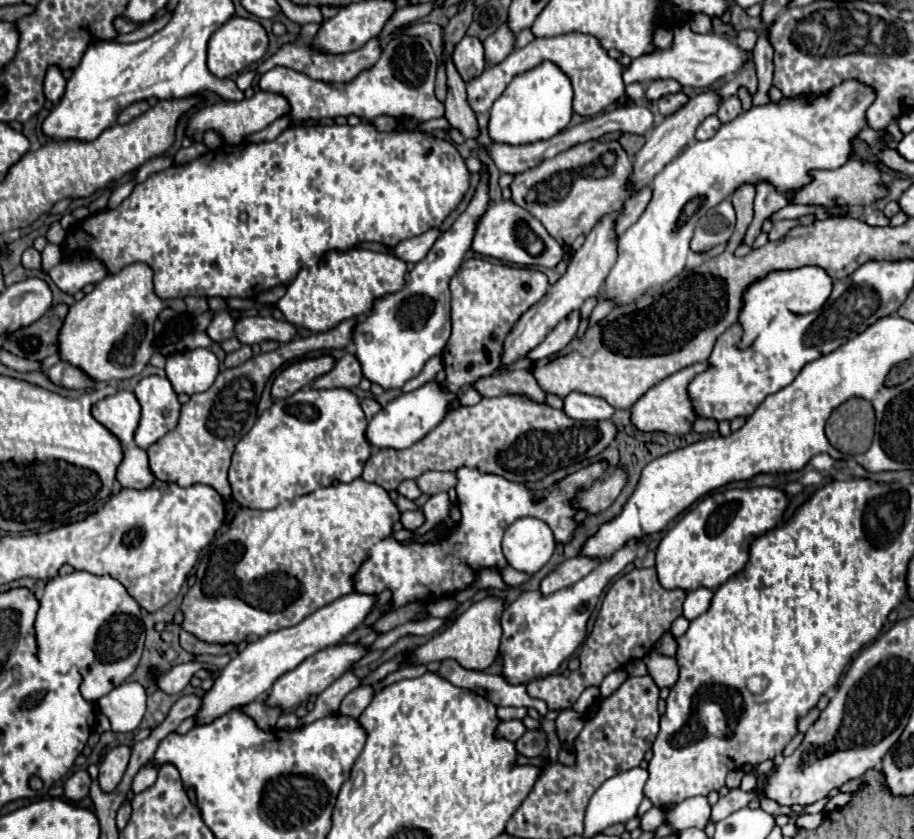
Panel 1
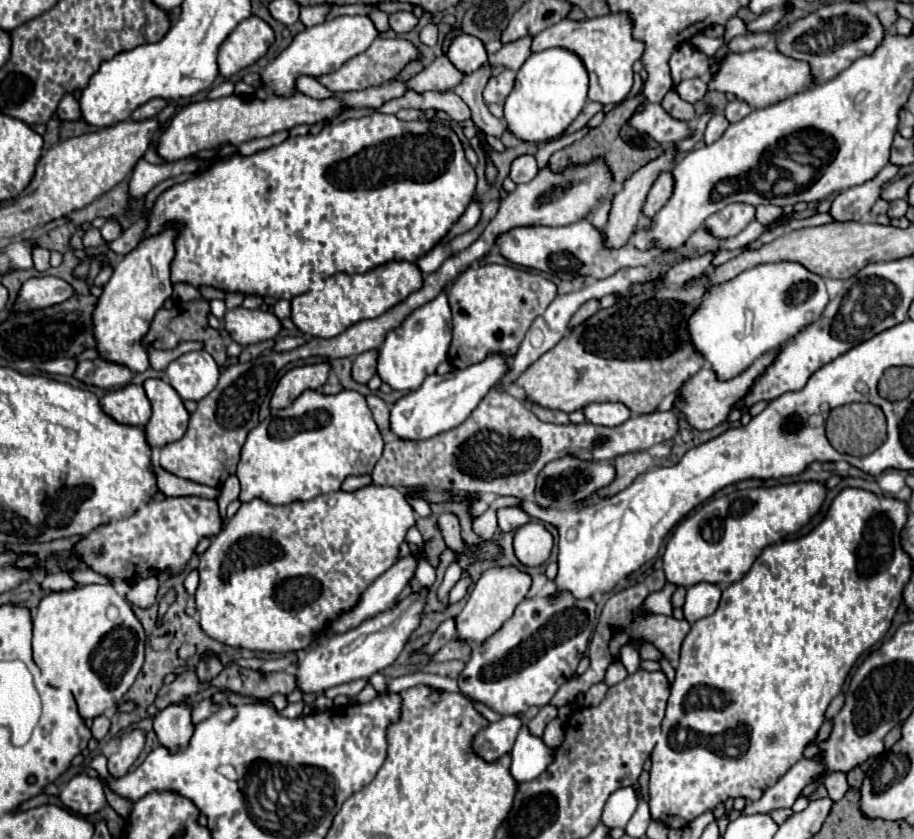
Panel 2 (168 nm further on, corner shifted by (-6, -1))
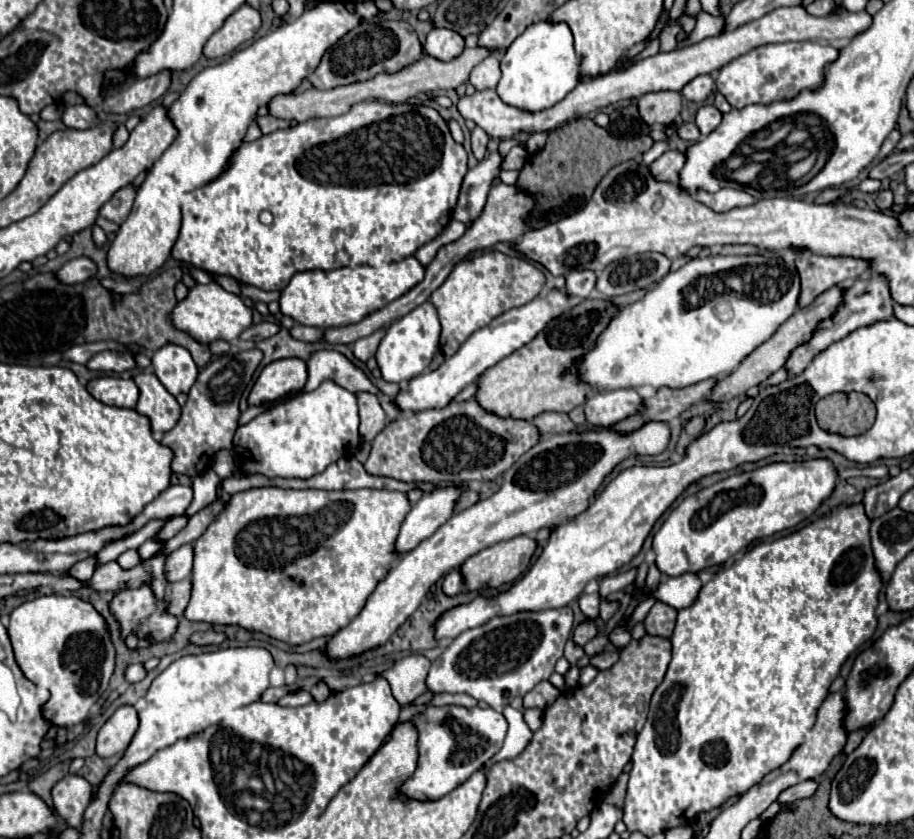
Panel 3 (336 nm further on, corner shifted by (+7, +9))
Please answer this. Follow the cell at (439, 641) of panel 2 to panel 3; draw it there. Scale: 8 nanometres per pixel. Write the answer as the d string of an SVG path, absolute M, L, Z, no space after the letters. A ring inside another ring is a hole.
M455 569L451 573L445 575L445 581L443 581L443 593L447 597L455 597L457 593L461 593L463 589L463 579L461 579L461 573Z

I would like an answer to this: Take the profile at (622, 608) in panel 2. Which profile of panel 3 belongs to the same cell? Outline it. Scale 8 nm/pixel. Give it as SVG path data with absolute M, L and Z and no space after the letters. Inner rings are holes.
M659 601L653 605L653 609L645 619L645 633L669 639L673 635L675 621L677 621L677 609Z

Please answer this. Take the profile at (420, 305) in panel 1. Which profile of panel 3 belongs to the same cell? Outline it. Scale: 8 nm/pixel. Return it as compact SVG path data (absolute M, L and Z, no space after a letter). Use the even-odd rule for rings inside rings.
M431 301L417 305L405 317L391 323L385 329L385 337L381 339L379 349L375 353L375 359L377 359L377 365L381 369L383 379L393 381L393 383L401 383L401 381L409 381L415 375L423 373L425 367L431 363L435 351L439 349L439 333L441 333L441 325L437 319L437 309L433 307Z

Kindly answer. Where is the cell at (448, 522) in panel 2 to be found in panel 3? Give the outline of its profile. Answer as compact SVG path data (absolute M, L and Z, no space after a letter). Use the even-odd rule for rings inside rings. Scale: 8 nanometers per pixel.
M467 489L465 493L461 493L461 501L457 501L457 509L455 509L453 513L461 513L463 509L467 509L467 507L475 505L475 503L477 503L477 499L479 499L477 491L473 491L473 489Z

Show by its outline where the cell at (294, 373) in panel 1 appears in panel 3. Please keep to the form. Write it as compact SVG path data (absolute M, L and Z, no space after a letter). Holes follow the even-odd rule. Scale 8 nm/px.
M279 359L263 367L257 377L249 405L263 405L283 397L289 391L297 391L305 387L307 381L307 363L303 359Z

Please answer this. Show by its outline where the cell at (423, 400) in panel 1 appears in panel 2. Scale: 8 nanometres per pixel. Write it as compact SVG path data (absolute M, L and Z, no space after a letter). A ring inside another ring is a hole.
M490 353L480 363L474 363L466 369L458 369L456 375L442 377L430 375L420 389L404 395L392 405L390 427L402 439L430 439L438 433L458 427L484 399L484 395L496 387L506 369L510 367L510 357L504 353Z

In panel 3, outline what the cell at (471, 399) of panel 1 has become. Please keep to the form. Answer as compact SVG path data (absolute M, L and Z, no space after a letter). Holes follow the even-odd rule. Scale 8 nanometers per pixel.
M571 271L567 273L565 293L573 299L585 299L595 289L595 273L593 271Z

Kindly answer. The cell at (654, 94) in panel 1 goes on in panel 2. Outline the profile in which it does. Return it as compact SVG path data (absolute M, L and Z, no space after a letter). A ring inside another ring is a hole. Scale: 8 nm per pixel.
M694 77L694 79L682 81L682 83L676 87L676 91L678 91L678 95L680 95L684 101L688 101L688 103L698 103L698 101L702 101L704 95L708 93L708 85L706 85L706 81Z

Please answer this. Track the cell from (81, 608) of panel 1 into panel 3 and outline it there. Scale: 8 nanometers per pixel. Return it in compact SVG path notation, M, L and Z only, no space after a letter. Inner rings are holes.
M51 593L21 603L11 613L7 631L23 675L51 693L45 717L63 727L85 721L91 707L107 691L115 671L115 645L103 615L89 601Z

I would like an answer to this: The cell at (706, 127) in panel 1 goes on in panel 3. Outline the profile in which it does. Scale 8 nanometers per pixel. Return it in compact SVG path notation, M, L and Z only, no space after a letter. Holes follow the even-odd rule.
M701 105L697 111L697 119L695 119L701 135L709 135L721 123L721 117L723 117L721 111L715 109L713 105Z

